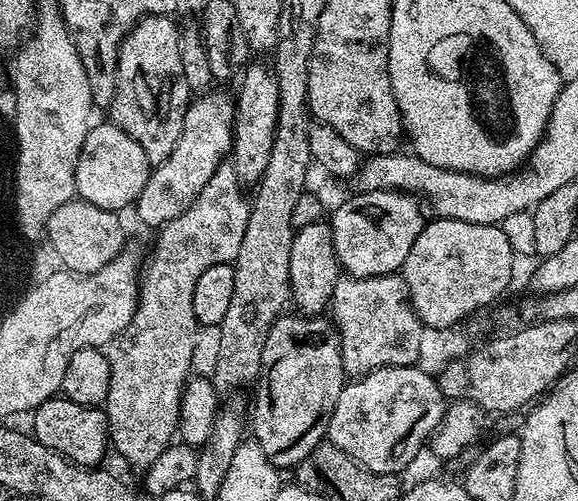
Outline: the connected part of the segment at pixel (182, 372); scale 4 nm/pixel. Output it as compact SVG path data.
M223 163L215 171L215 175L211 175L211 179L207 179L207 187L203 187L203 191L199 191L199 195L191 203L191 207L187 207L187 211L183 211L183 215L179 215L175 219L171 219L166 225L160 226L157 237L157 246L153 249L153 254L149 257L149 262L144 262L143 272L139 277L139 292L137 294L137 306L135 307L135 315L131 319L131 323L119 335L115 335L115 339L110 341L107 346L107 356L109 358L109 366L111 367L111 387L107 391L107 399L104 403L105 417L109 421L109 440L112 448L117 448L117 453L121 457L125 457L125 461L129 465L134 465L138 471L144 471L151 467L151 463L155 463L155 459L159 459L159 455L163 455L163 451L168 445L174 444L175 434L178 432L177 421L181 418L181 392L185 389L185 383L191 375L189 368L193 365L193 348L197 345L197 332L199 326L195 319L195 311L191 307L191 295L195 295L195 282L203 275L203 271L207 271L207 267L215 267L216 265L227 265L236 261L239 255L239 246L243 243L243 231L247 231L247 219L249 218L250 198L245 197L246 190L238 181L232 164Z

